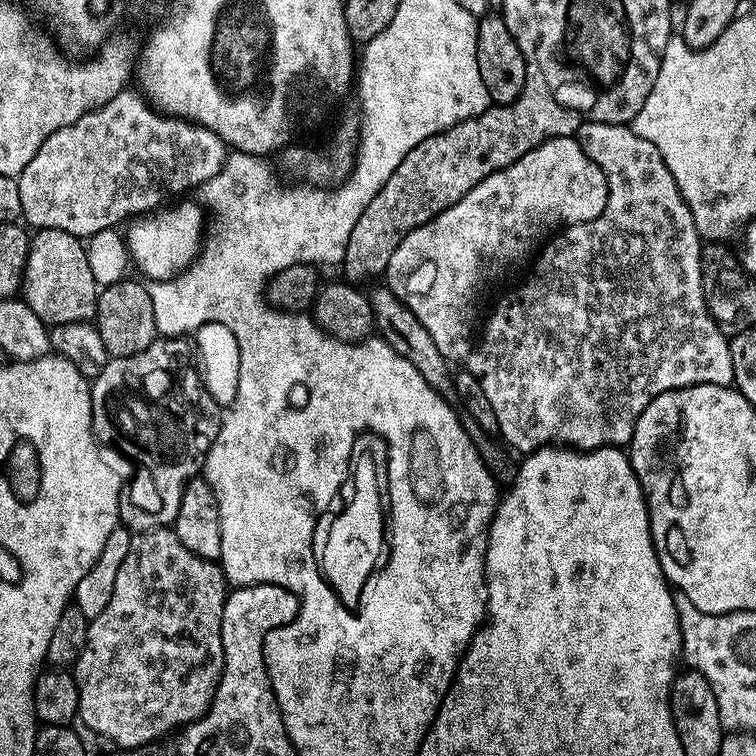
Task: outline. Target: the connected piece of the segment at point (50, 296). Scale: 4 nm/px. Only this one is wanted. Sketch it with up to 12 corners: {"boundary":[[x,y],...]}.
{"boundary":[[31,237],[22,299],[48,326],[96,315],[81,237]]}

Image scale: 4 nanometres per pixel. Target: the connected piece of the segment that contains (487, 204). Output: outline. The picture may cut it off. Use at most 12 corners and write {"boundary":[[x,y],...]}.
{"boundary":[[579,139],[543,140],[390,257],[440,358],[553,234],[606,210]]}

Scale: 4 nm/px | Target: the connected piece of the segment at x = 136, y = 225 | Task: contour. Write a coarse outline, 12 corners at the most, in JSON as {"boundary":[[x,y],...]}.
{"boundary":[[184,198],[127,225],[135,271],[172,280],[196,260],[206,212]]}

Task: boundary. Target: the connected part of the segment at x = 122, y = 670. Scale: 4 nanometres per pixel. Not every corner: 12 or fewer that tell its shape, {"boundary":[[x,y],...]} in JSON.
{"boundary":[[137,532],[76,659],[121,749],[208,713],[224,569]]}

